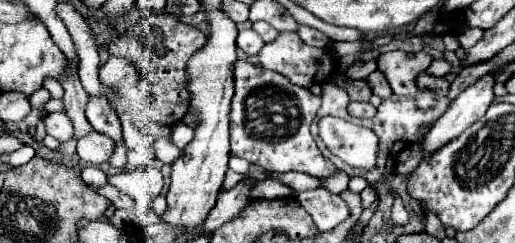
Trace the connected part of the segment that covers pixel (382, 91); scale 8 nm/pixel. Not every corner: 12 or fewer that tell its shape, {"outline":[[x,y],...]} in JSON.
{"outline":[[379,70],[367,76],[373,94],[387,98],[391,88]]}

